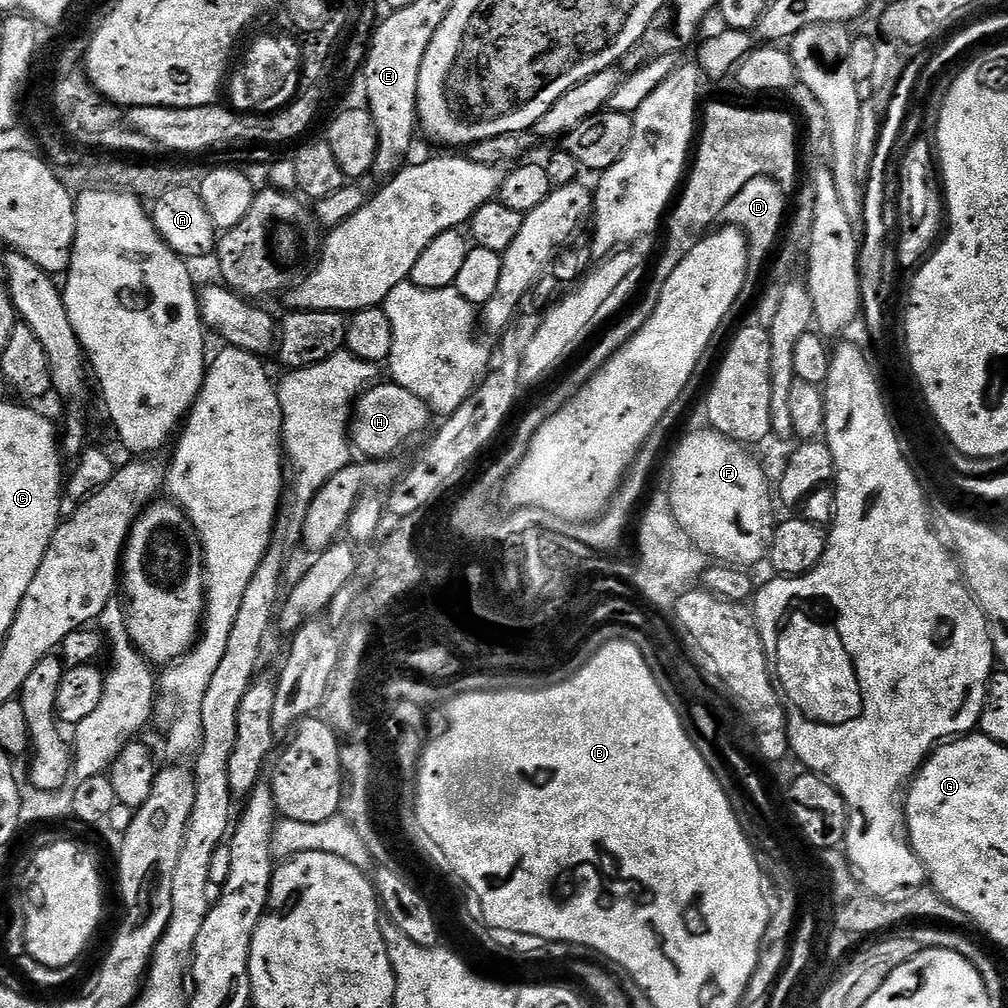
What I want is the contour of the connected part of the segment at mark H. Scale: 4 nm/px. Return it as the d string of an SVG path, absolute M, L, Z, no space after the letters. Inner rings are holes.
M391 382L373 383L357 398L350 417L350 439L355 451L372 462L392 456L411 436L416 436L428 424L430 409L422 398L410 394L402 386Z

